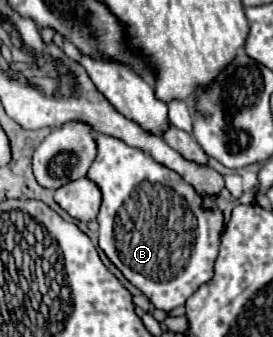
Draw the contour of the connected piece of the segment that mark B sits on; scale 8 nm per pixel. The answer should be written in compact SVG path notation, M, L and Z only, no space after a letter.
M98 135L96 141L98 155L88 171L88 179L102 189L102 207L98 213L100 249L122 271L122 275L148 297L156 309L170 311L178 305L184 305L200 285L214 277L214 261L220 247L220 233L224 229L222 211L218 207L204 209L202 199L182 181L178 173L156 163L144 151L128 147L124 141L108 135Z

